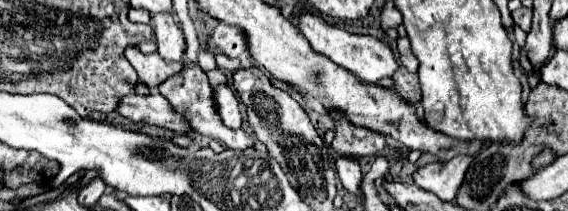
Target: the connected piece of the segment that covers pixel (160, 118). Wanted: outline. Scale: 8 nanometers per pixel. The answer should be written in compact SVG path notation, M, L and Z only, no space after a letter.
M135 92L127 94L119 100L117 112L131 122L145 120L147 124L163 126L175 132L189 132L185 130L185 122L181 122L181 118L177 118L173 110L169 110L169 102L165 102L161 94L149 94L149 96L139 96Z

